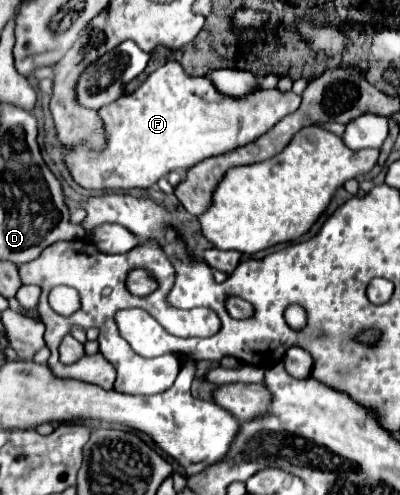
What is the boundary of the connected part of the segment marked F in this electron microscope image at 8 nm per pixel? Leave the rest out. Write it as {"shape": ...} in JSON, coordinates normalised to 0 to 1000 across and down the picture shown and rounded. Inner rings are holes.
{"shape":[[[430,121],[380,145],[345,182],[335,182],[330,190],[310,190],[290,206],[245,222],[265,263],[260,303],[225,311],[210,299],[165,299],[165,331],[175,335],[185,364],[215,384],[375,380],[435,343],[470,343],[515,319],[580,307],[645,283],[710,234],[730,230],[745,214],[750,194],[740,194],[735,186],[700,186],[695,178],[645,178],[640,186],[610,194],[555,190],[520,154],[480,158],[445,125]]]}

